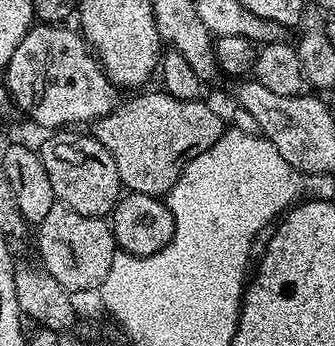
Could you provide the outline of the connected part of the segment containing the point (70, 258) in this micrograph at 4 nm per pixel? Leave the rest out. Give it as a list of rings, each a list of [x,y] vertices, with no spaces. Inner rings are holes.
[[[60,202],[54,204],[41,224],[36,225],[35,236],[36,232],[37,252],[45,263],[42,264],[44,271],[72,294],[101,285],[111,270],[113,256],[119,251],[108,219],[75,214],[75,210]]]

